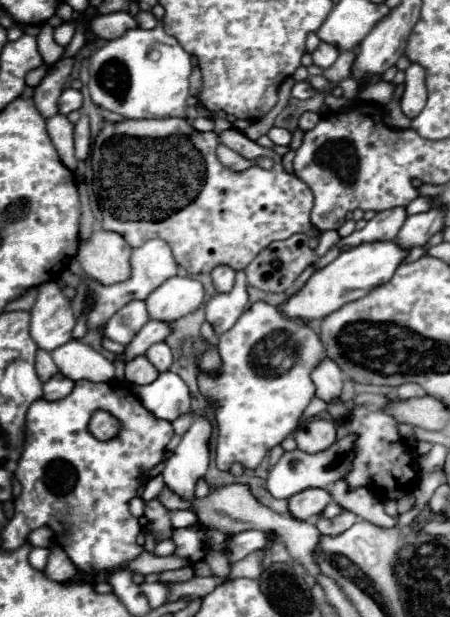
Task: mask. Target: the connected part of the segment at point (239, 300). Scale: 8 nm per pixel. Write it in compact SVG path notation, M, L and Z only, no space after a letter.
M244 271L236 273L236 285L230 293L218 293L206 303L206 321L212 323L216 335L222 335L228 331L238 317L246 311L248 295L246 295L246 275Z

